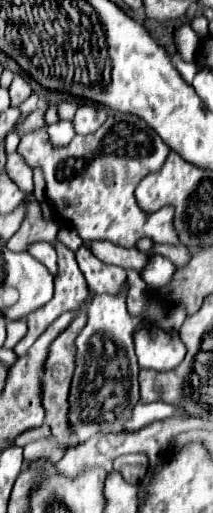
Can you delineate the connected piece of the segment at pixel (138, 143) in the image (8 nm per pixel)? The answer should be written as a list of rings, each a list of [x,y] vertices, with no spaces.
[[[111,113],[111,115],[107,117],[107,121],[105,121],[95,133],[91,133],[91,135],[75,135],[73,141],[71,141],[69,145],[65,145],[65,147],[55,147],[55,145],[51,145],[45,127],[43,127],[43,129],[35,129],[35,131],[31,131],[31,133],[25,133],[25,135],[21,137],[19,147],[17,147],[17,153],[25,159],[25,163],[27,163],[31,169],[41,169],[41,171],[43,171],[43,177],[45,177],[45,197],[47,197],[49,205],[53,207],[53,215],[55,215],[57,219],[67,221],[67,223],[79,233],[79,237],[81,237],[83,241],[111,241],[113,245],[121,245],[121,247],[135,247],[137,241],[141,241],[143,237],[149,237],[149,239],[155,241],[155,243],[173,243],[173,245],[179,243],[179,241],[177,241],[177,235],[175,235],[175,231],[173,231],[173,215],[145,215],[145,213],[137,207],[137,201],[135,201],[135,195],[133,195],[137,183],[139,183],[145,175],[153,173],[153,171],[159,171],[159,169],[163,167],[169,151],[171,151],[171,149],[161,141],[161,137],[159,137],[141,117],[131,115],[131,113]]]

